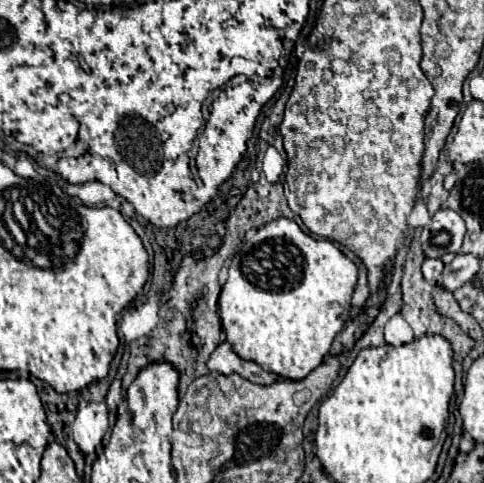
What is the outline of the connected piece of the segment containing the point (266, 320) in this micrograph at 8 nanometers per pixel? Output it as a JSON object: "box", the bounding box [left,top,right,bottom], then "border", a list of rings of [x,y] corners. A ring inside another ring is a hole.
{"box":[218,220,356,380],"border":[[[272,220],[262,228],[248,232],[230,262],[228,278],[218,298],[218,310],[222,328],[226,330],[226,340],[234,346],[240,358],[260,364],[266,372],[302,380],[324,360],[334,338],[342,332],[348,320],[350,298],[356,280],[356,264],[346,258],[330,240],[304,234],[294,220]]]}

